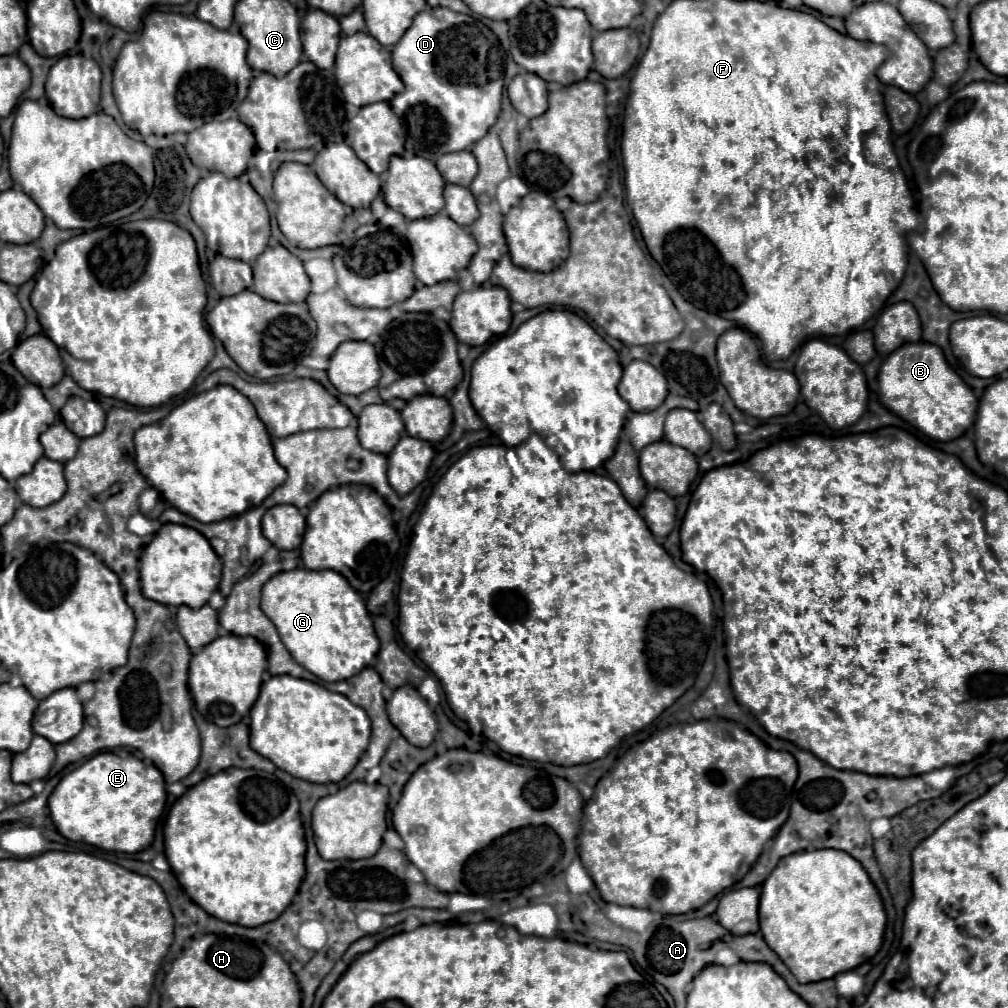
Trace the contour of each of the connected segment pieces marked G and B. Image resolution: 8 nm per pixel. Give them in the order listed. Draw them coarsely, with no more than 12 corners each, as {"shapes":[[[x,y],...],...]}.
{"shapes":[[[334,570],[264,584],[260,608],[294,660],[326,682],[380,644]],[[928,342],[878,374],[880,402],[932,440],[954,440],[978,400]]]}

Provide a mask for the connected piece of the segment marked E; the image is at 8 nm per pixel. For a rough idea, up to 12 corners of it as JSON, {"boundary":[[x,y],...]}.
{"boundary":[[100,752],[48,798],[74,842],[134,854],[166,804],[160,770]]}

